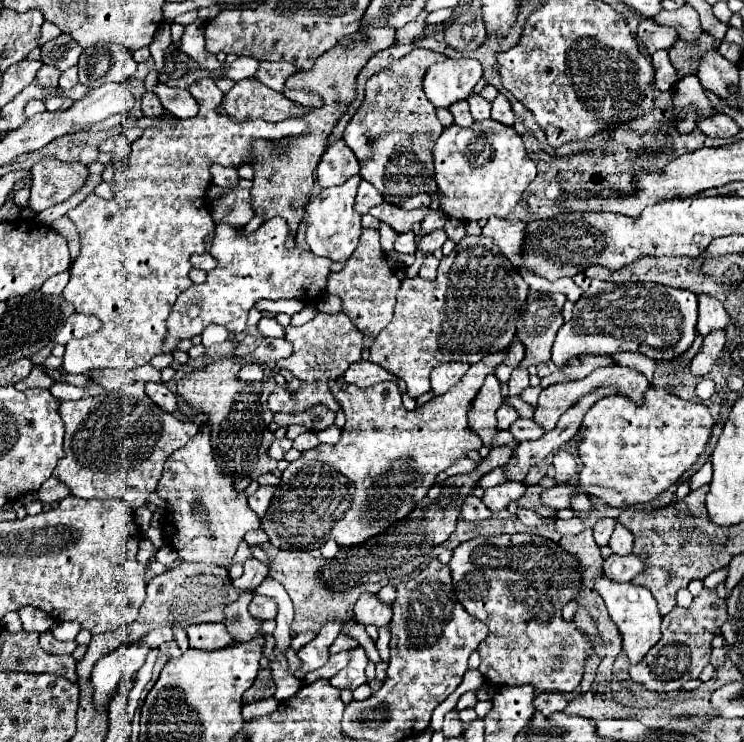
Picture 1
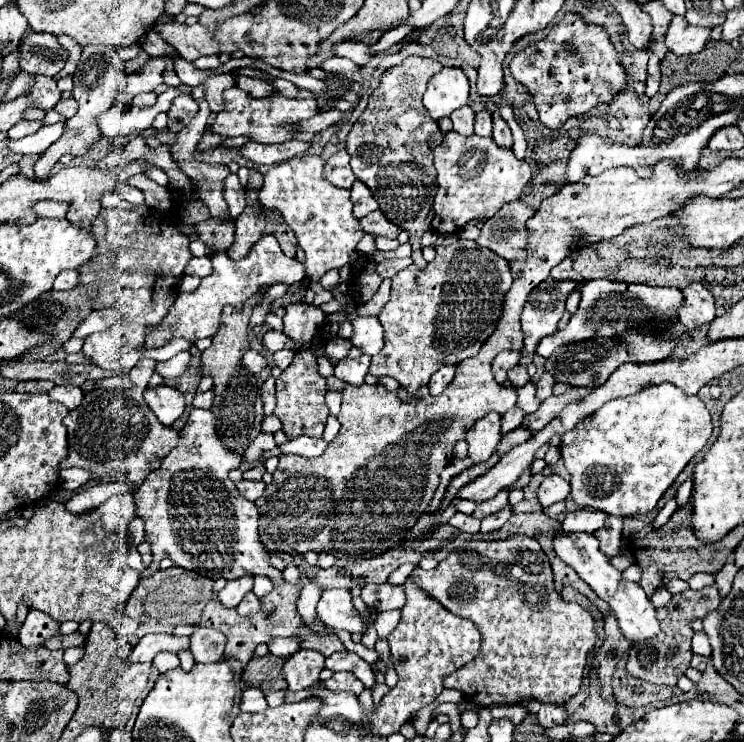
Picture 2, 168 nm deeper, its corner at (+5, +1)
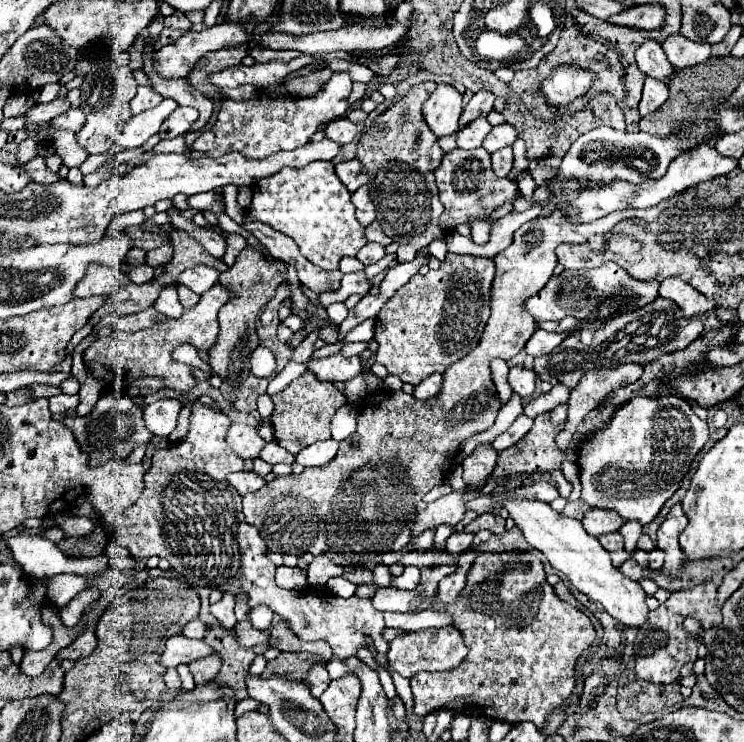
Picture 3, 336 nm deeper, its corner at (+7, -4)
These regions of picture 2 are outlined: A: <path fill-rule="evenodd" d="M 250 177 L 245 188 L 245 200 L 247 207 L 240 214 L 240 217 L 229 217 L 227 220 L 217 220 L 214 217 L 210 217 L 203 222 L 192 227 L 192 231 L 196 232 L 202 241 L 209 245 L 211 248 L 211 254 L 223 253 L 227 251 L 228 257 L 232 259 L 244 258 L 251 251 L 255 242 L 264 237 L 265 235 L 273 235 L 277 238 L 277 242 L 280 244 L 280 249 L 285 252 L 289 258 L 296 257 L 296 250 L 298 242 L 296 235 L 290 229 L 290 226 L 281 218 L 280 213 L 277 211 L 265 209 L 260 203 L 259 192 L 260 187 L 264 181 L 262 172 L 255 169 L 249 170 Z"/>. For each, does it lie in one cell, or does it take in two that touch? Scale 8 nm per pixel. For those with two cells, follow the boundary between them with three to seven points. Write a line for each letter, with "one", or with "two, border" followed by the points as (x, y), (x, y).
A: two, border (235, 217), (233, 242), (227, 251)

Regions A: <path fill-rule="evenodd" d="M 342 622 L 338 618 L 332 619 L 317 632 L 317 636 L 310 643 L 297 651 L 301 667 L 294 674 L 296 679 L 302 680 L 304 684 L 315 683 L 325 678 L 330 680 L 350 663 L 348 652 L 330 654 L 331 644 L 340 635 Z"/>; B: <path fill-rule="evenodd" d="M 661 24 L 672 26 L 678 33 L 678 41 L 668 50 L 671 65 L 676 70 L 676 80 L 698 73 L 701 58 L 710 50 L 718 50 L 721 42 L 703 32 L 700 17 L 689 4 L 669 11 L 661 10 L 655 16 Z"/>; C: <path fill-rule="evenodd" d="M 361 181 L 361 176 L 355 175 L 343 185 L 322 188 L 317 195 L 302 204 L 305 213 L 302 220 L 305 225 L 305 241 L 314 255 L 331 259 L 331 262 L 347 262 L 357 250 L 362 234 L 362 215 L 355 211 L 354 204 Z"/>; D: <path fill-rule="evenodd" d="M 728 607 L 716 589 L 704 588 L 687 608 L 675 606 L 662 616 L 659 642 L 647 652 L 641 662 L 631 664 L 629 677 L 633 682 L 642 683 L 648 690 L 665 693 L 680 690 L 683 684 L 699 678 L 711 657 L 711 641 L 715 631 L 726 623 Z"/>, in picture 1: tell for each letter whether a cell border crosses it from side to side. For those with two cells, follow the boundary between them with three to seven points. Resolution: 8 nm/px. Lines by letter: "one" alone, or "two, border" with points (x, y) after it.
A: two, border (330, 654), (324, 664), (319, 668), (311, 670), (302, 680)
B: two, border (703, 32), (692, 42), (678, 39)
C: one
D: one

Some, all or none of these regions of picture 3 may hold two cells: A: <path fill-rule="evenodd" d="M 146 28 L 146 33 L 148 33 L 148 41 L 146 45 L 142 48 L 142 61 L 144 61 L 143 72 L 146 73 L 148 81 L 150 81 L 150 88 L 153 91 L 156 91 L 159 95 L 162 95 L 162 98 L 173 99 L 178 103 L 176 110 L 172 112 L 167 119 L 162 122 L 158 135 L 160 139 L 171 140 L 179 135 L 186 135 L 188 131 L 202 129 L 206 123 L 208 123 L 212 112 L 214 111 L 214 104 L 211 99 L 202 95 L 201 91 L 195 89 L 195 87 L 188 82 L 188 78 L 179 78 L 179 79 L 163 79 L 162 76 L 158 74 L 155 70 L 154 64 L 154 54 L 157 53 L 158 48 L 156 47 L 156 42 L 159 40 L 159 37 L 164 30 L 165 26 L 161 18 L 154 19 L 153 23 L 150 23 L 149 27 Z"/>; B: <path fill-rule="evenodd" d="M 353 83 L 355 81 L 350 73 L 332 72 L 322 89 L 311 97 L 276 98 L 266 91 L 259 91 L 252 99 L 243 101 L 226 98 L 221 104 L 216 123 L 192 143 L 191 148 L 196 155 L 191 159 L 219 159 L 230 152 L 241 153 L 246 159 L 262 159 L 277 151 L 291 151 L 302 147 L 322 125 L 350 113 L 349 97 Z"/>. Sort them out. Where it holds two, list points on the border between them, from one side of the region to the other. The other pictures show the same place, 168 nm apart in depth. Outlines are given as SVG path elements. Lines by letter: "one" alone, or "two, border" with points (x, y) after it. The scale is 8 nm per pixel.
A: two, border (179, 106), (191, 106), (197, 111), (198, 116), (192, 126), (193, 129)
B: one

